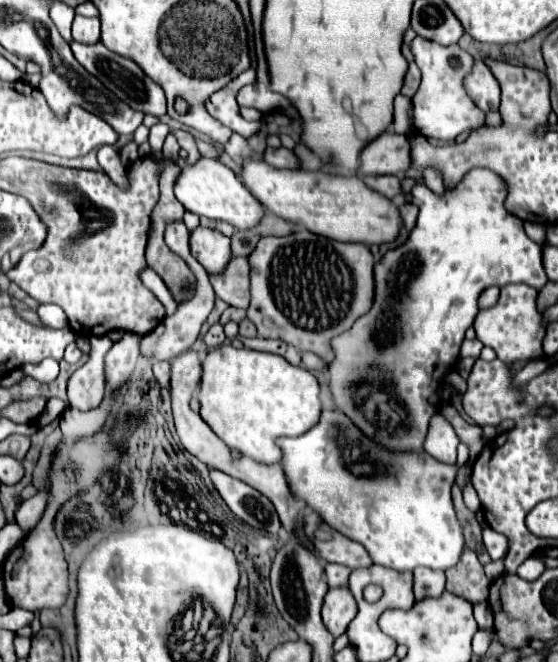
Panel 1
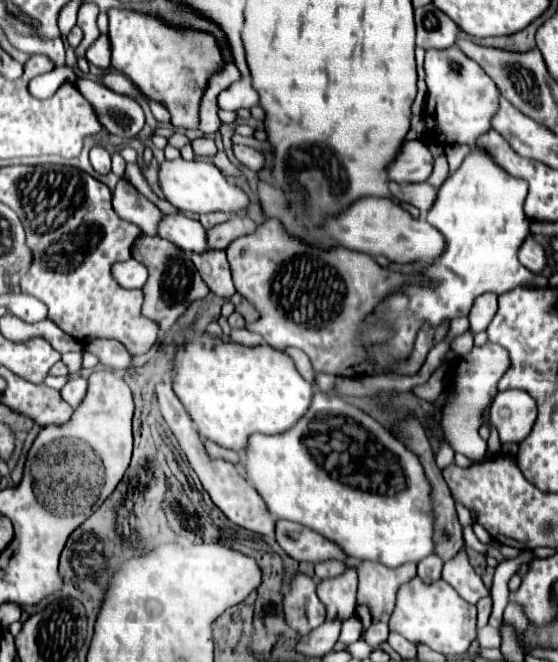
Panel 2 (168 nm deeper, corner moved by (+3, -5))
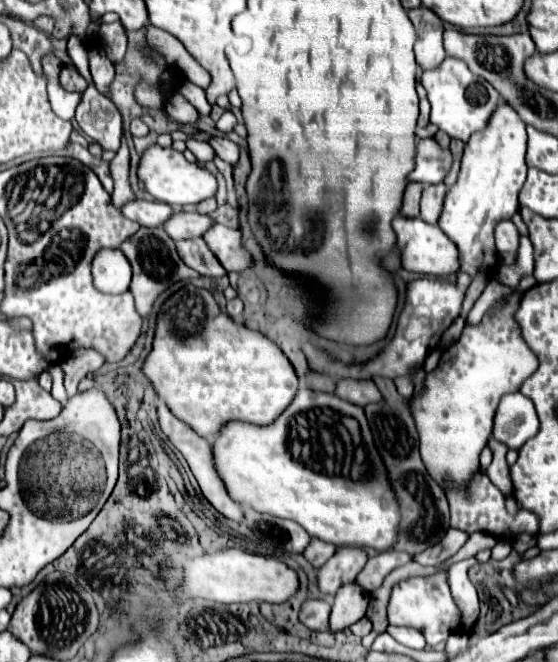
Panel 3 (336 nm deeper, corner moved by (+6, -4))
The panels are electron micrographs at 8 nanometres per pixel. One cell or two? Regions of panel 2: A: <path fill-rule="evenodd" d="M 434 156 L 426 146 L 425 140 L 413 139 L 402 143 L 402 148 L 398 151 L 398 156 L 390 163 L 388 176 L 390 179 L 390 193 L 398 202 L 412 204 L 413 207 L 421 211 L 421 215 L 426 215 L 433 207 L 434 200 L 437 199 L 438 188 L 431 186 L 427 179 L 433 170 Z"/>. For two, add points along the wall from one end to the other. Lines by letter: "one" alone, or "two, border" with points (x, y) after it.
A: two, border (390, 181), (402, 183), (426, 181)

